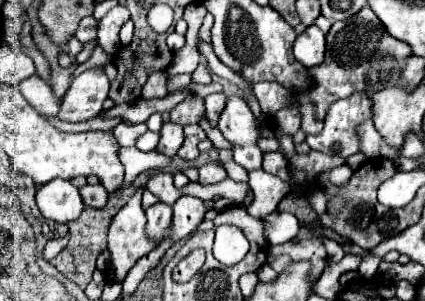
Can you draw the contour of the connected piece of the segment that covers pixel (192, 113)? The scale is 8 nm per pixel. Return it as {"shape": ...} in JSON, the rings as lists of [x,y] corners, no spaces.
{"shape":[[[190,96],[184,102],[180,102],[176,108],[170,110],[170,120],[180,124],[180,126],[188,126],[188,124],[200,124],[200,120],[204,118],[206,108],[204,108],[204,100],[198,96]]]}

